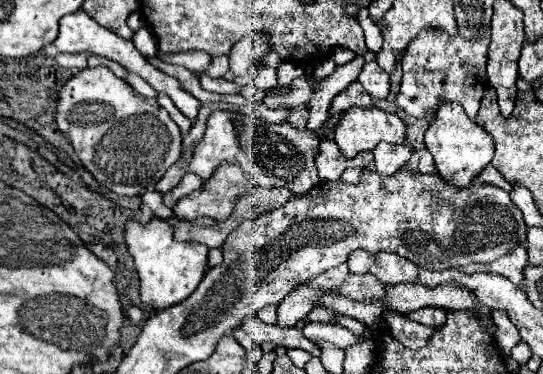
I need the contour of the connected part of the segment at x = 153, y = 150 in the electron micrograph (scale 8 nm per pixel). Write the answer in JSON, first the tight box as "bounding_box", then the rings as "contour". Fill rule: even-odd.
{"bounding_box":[57,66,181,196],"contour":[[[105,66],[85,68],[65,82],[57,96],[57,126],[65,136],[69,136],[81,164],[93,174],[93,178],[119,196],[137,196],[157,184],[181,154],[181,132],[169,118],[167,110],[161,108],[157,100],[139,96],[125,80],[117,78]]]}

